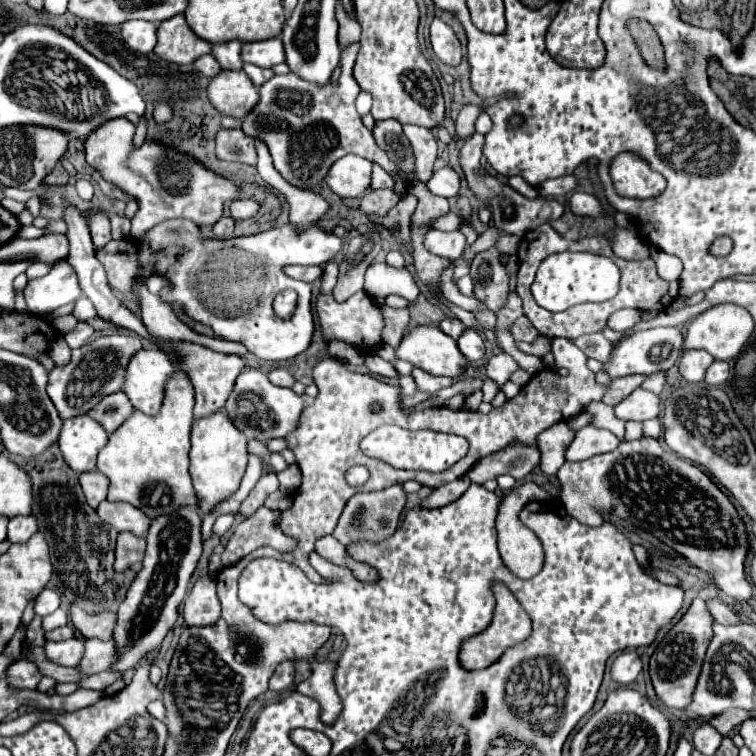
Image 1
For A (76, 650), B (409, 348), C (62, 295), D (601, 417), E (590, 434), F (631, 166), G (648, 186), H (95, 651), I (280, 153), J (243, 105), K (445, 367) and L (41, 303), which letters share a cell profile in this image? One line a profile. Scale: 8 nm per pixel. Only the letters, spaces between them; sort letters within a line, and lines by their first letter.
A
B K
C L
D
E
F G
H
I
J

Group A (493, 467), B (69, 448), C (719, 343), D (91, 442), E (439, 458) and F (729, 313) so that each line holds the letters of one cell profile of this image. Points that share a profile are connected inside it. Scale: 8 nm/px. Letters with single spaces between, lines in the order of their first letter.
A
B D
C F
E

